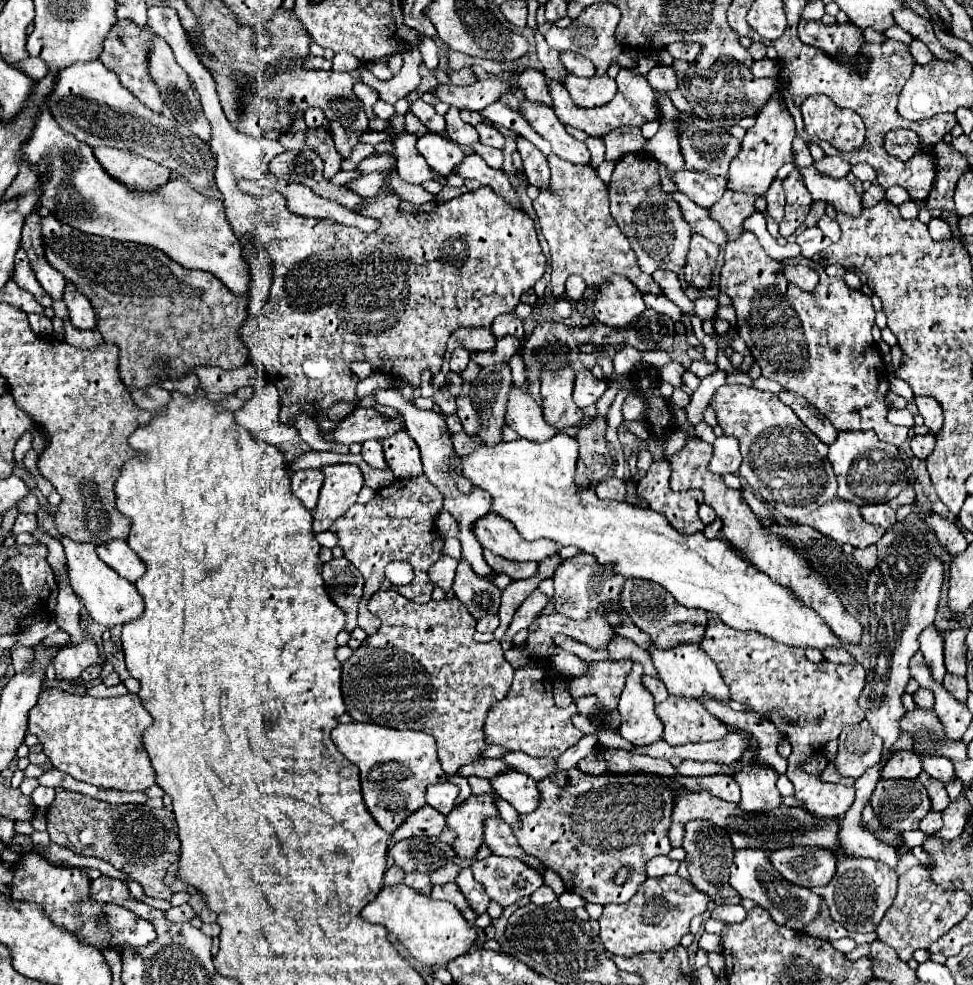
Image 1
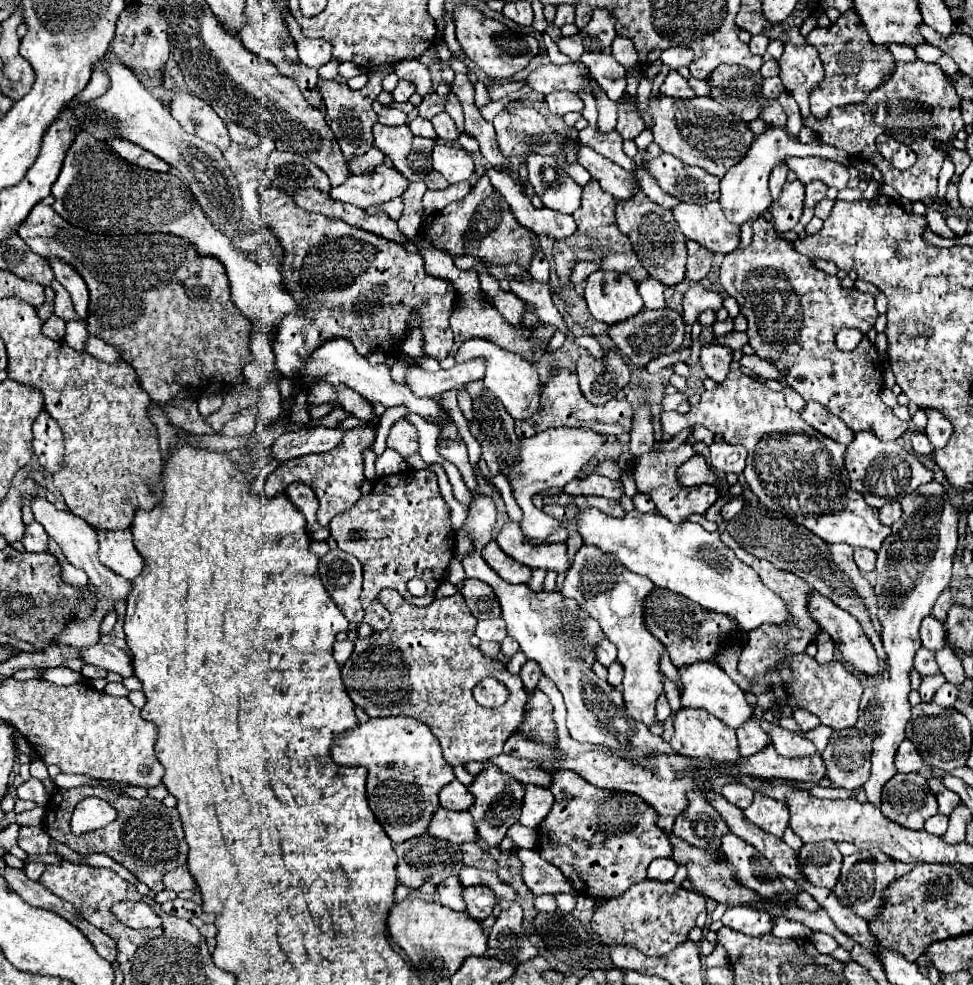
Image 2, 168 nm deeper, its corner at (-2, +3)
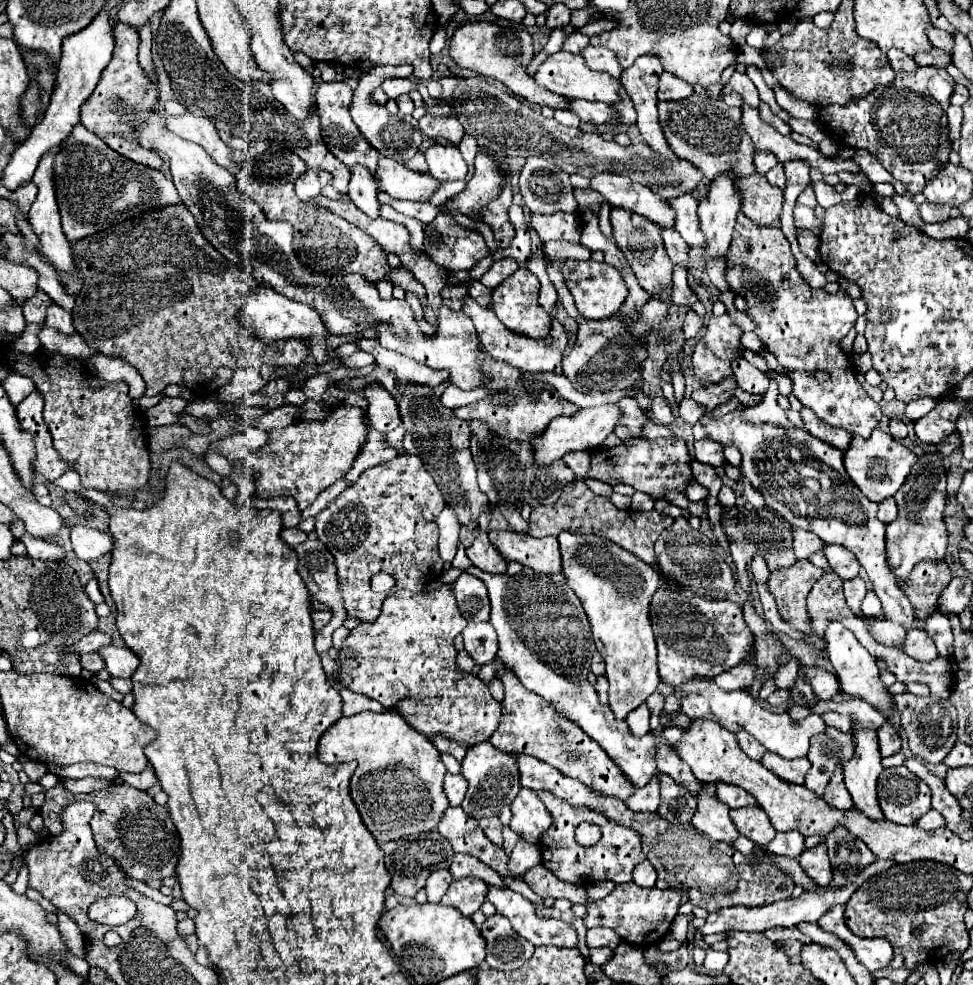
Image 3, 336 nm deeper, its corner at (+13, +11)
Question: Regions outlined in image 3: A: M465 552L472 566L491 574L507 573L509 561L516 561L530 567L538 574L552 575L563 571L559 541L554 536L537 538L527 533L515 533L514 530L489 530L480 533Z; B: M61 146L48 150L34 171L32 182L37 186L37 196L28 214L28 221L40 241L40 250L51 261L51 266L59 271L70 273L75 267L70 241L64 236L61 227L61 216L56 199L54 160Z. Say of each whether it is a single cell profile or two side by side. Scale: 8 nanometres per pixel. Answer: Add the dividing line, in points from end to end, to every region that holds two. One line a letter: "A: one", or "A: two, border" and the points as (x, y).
A: two, border (487, 532), (490, 542), (508, 561)
B: one

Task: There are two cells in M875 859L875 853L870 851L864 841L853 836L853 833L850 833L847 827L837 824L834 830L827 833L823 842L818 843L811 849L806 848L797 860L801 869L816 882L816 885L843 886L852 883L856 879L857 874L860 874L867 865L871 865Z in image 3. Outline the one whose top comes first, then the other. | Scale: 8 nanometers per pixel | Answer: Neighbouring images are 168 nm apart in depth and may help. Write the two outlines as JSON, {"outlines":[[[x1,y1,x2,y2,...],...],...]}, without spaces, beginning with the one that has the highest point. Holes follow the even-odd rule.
{"outlines":[[[837,824,834,830,827,833,823,842,832,868,831,886,849,885,860,874,864,867,875,861,875,853,870,851,864,841,853,836,847,827]],[[824,842,811,849,806,848,797,860,801,869,816,882,816,885,828,886,832,882,832,868]]]}

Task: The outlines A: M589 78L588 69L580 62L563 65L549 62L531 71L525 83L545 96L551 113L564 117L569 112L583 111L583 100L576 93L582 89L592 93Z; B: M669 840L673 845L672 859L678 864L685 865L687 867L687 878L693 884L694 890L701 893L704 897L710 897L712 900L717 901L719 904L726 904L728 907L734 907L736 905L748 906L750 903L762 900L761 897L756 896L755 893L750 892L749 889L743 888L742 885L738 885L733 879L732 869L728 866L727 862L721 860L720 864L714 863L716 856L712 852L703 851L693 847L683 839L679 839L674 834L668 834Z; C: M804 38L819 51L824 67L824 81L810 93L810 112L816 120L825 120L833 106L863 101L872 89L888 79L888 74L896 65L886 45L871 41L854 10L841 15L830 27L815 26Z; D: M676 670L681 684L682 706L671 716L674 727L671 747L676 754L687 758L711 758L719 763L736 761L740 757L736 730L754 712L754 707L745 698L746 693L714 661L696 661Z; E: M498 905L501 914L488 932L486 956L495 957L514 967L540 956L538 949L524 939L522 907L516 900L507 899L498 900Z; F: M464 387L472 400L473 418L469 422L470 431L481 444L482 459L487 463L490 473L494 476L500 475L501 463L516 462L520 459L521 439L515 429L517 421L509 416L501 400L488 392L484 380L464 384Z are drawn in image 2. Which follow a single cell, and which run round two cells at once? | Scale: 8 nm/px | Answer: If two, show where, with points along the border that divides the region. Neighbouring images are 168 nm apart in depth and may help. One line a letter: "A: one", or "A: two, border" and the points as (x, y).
A: two, border (575, 93), (558, 89), (547, 92), (544, 95)
B: one
C: one
D: two, border (682, 706), (705, 708), (735, 730)
E: one
F: one

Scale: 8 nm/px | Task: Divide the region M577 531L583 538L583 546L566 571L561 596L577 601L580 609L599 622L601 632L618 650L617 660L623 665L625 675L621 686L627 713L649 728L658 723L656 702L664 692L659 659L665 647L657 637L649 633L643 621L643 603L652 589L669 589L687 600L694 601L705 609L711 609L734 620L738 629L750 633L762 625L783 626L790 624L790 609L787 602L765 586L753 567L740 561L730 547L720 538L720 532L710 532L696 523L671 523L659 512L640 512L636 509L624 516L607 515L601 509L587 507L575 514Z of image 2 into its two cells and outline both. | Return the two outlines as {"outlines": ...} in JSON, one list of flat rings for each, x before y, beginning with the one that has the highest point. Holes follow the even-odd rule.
{"outlines":[[[587,507,577,511,575,523,583,544,613,556,624,568,648,577,657,588,669,589,705,609,724,614,736,622,738,629,750,633,766,624,790,624,787,602,764,585,753,567,735,556,718,531,709,533,691,522,676,525,659,512,636,509,614,517,601,509]],[[583,545,575,554,566,571,561,596,577,601,580,609,599,622,601,632,618,650,617,660,623,665,625,675,621,686,627,713,649,728,658,723,656,702,664,692,659,659,665,647,649,633,643,621,643,603,656,585,648,577,633,573,619,561,599,548]]]}

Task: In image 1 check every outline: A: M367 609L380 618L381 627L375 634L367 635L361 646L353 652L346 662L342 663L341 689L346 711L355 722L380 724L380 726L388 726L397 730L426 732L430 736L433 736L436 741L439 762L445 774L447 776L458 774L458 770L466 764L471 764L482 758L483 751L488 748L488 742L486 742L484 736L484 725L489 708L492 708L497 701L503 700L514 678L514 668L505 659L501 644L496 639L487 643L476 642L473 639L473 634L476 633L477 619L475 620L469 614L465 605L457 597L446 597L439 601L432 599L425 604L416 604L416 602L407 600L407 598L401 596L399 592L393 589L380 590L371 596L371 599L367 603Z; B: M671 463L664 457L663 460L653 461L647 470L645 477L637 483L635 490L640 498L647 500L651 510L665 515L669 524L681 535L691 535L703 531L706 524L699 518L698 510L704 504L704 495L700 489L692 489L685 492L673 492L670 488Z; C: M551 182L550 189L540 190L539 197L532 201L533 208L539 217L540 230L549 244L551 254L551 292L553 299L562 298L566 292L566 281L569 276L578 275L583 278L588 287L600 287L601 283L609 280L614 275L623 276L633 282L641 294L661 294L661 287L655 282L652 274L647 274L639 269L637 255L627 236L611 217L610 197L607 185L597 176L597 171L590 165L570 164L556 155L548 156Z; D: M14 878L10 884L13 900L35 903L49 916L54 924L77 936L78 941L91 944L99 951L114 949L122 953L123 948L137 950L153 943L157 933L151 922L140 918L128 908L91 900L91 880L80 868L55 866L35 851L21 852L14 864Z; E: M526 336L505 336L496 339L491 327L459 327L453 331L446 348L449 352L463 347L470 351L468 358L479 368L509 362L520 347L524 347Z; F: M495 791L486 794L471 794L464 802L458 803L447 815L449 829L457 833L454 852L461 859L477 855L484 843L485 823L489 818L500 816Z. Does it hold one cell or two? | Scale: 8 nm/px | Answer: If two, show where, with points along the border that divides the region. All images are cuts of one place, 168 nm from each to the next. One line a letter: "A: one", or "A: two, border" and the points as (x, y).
A: one
B: one
C: one
D: one
E: two, border (498, 339), (491, 349), (470, 352)
F: one

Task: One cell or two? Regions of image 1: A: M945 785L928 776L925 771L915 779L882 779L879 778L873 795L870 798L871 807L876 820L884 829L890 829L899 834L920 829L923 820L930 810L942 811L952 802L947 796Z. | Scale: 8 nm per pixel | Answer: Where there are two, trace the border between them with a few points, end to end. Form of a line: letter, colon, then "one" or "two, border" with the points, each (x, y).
A: two, border (918, 778), (926, 790), (932, 809)

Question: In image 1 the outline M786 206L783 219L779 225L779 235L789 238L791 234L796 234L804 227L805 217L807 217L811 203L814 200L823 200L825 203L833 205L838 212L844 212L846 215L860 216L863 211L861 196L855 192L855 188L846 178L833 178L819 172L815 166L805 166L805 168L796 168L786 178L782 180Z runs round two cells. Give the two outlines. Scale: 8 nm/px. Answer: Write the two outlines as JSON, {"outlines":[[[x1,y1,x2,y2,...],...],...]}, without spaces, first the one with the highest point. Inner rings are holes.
{"outlines":[[[813,165,796,169,801,174,805,189,809,190,814,200,823,200,846,215,860,216,863,211,861,196,846,178,833,178,819,172]],[[797,169,793,170,782,180,786,206,783,219,779,225,779,235,789,238,791,234,796,234,804,227,805,217,807,217,813,197,809,190,805,189,801,174]]]}

